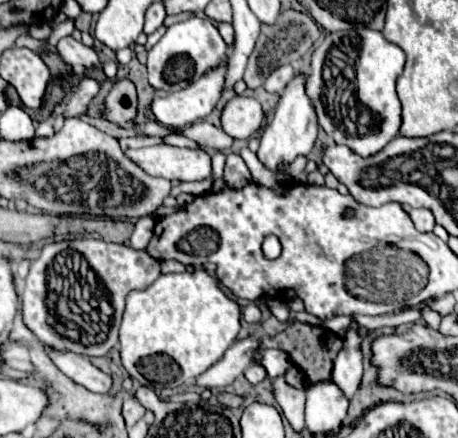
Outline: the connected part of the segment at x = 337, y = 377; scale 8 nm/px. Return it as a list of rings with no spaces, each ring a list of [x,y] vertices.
[[[356,321],[350,323],[350,329],[342,335],[342,349],[338,351],[334,359],[334,369],[332,369],[332,381],[346,393],[350,399],[352,393],[360,387],[362,381],[362,371],[364,371],[364,355],[362,355],[362,335],[360,335],[360,325]]]

